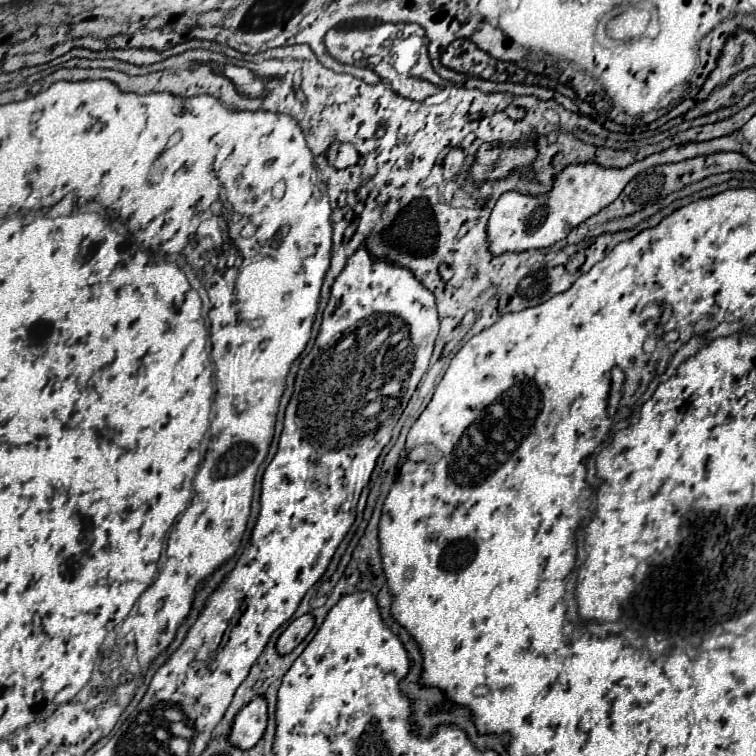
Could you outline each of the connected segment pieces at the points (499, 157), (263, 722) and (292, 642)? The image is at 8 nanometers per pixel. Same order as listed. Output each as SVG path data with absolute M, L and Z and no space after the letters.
M498 143L482 145L476 153L476 163L470 169L470 179L480 181L496 181L506 177L512 169L526 169L536 151L532 145L520 145L510 149L500 149Z
M264 697L252 699L246 707L240 709L240 713L234 717L230 741L240 749L254 747L268 725L268 703Z
M306 613L306 615L302 615L302 617L294 619L294 621L286 627L286 631L280 635L278 643L276 643L278 653L280 653L280 655L290 653L298 643L302 643L302 641L306 639L306 635L312 631L312 627L314 627L314 617L312 617L310 613Z

